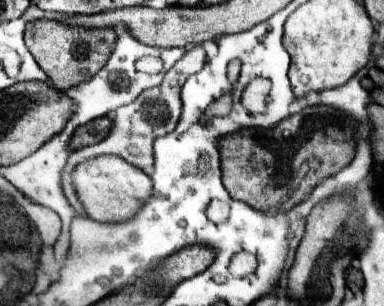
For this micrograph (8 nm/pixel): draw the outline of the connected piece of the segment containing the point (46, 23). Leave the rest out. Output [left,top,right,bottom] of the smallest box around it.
[25,19,115,91]

